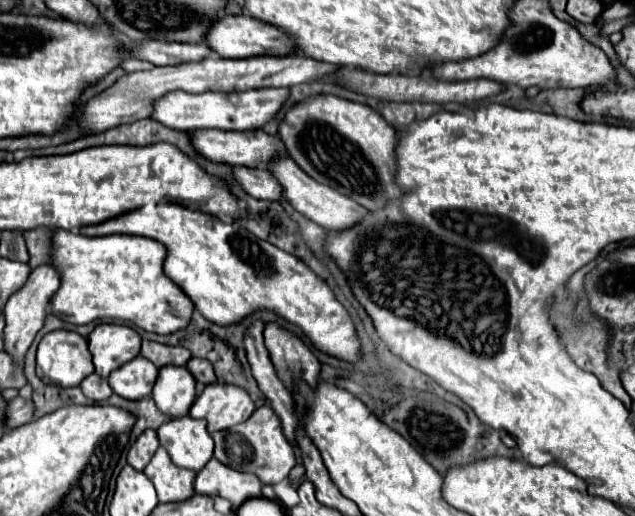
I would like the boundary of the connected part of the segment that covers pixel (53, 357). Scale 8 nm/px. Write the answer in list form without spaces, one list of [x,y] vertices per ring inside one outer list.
[[[51,331],[37,349],[37,375],[55,387],[77,387],[93,373],[87,339],[75,331]]]

